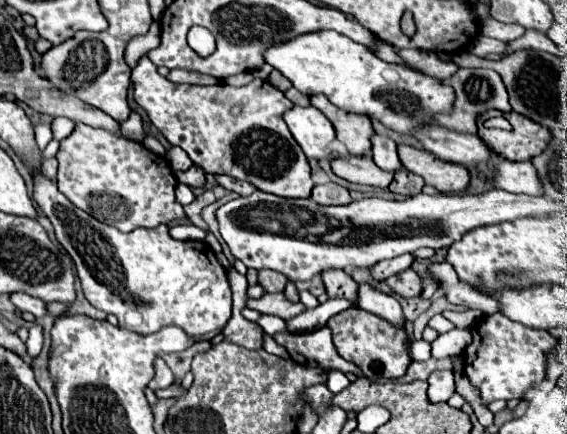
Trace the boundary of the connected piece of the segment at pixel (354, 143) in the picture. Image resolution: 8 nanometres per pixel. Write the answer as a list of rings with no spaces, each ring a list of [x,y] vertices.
[[[323,94],[311,96],[311,104],[331,120],[337,130],[337,140],[343,142],[353,156],[371,156],[371,138],[375,130],[367,116],[343,112]]]

